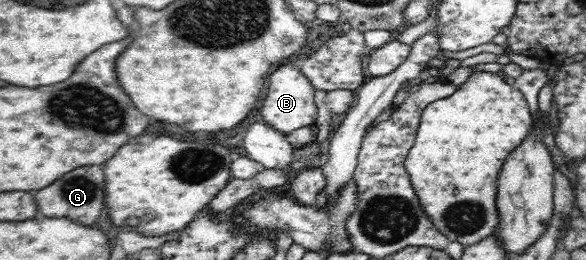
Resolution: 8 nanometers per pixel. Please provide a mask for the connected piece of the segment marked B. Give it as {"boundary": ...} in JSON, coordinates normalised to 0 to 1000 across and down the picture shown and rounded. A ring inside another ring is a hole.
{"boundary":[[[476,250],[471,273],[459,296],[459,335],[445,408],[445,458],[457,488],[490,527],[505,496],[534,485],[539,477],[541,412],[534,385],[538,338],[531,327],[524,292],[510,269],[510,250]]]}

